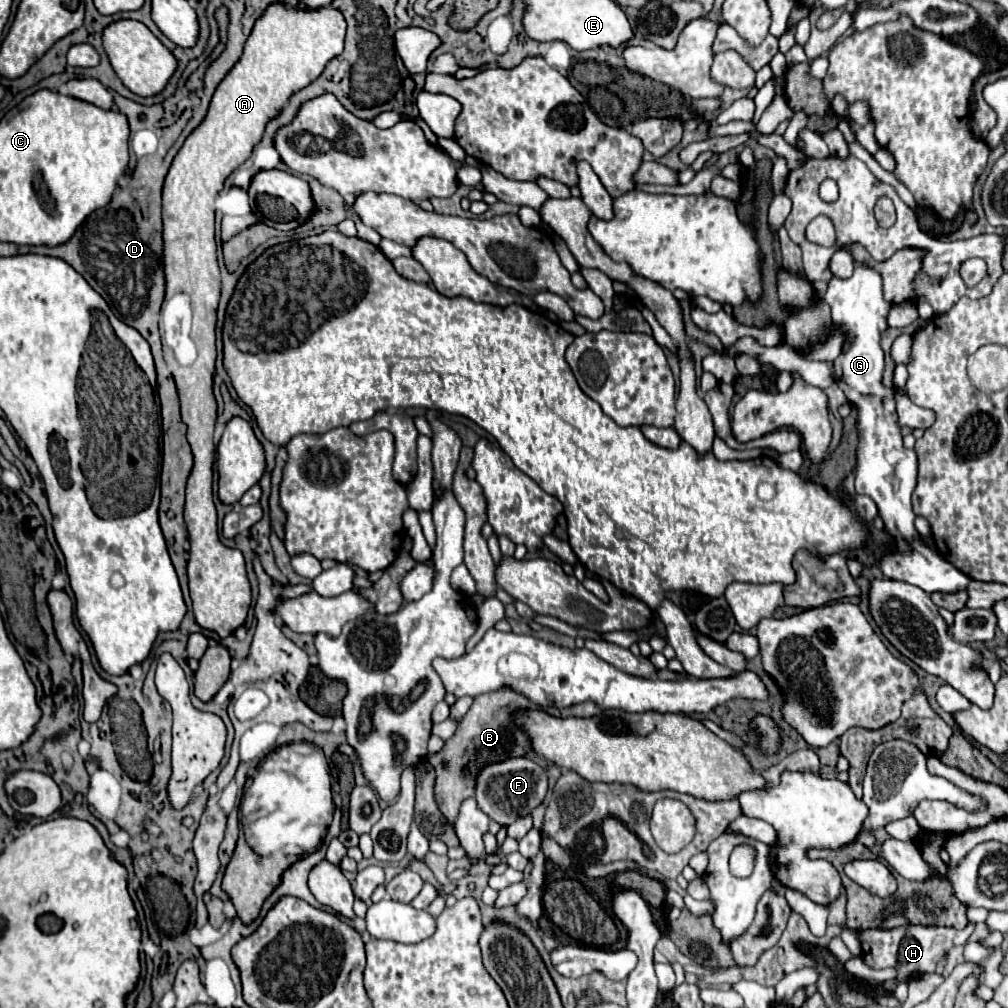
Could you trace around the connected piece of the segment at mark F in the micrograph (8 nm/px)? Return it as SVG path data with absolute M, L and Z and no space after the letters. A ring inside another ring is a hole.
M509 758L505 762L497 762L481 770L477 778L475 798L481 810L485 810L485 814L491 820L499 822L501 826L509 826L509 822L515 822L519 816L525 816L535 806L539 806L541 800L545 798L545 792L547 792L547 774L537 762L529 758Z

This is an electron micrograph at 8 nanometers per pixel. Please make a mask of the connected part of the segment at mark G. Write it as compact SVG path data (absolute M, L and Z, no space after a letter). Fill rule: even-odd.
M855 262L855 272L847 280L829 282L825 302L831 306L833 324L841 326L845 334L845 350L835 358L835 380L845 392L849 404L857 410L857 464L855 464L855 490L875 500L885 530L895 538L897 552L881 560L881 572L889 580L901 580L921 588L927 594L943 592L955 594L967 590L969 578L953 564L945 562L935 550L919 540L913 526L915 514L911 510L911 492L917 482L917 456L915 450L903 446L901 426L895 410L895 396L905 394L903 388L889 388L883 384L885 354L881 348L881 334L889 328L887 314L889 302L883 300L881 276Z

